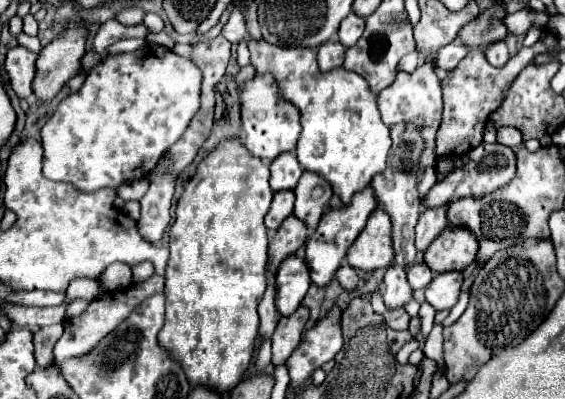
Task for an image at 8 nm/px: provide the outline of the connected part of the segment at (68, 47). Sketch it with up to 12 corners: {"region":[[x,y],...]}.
{"region":[[71,17],[37,59],[33,93],[53,99],[81,69],[89,21]]}

